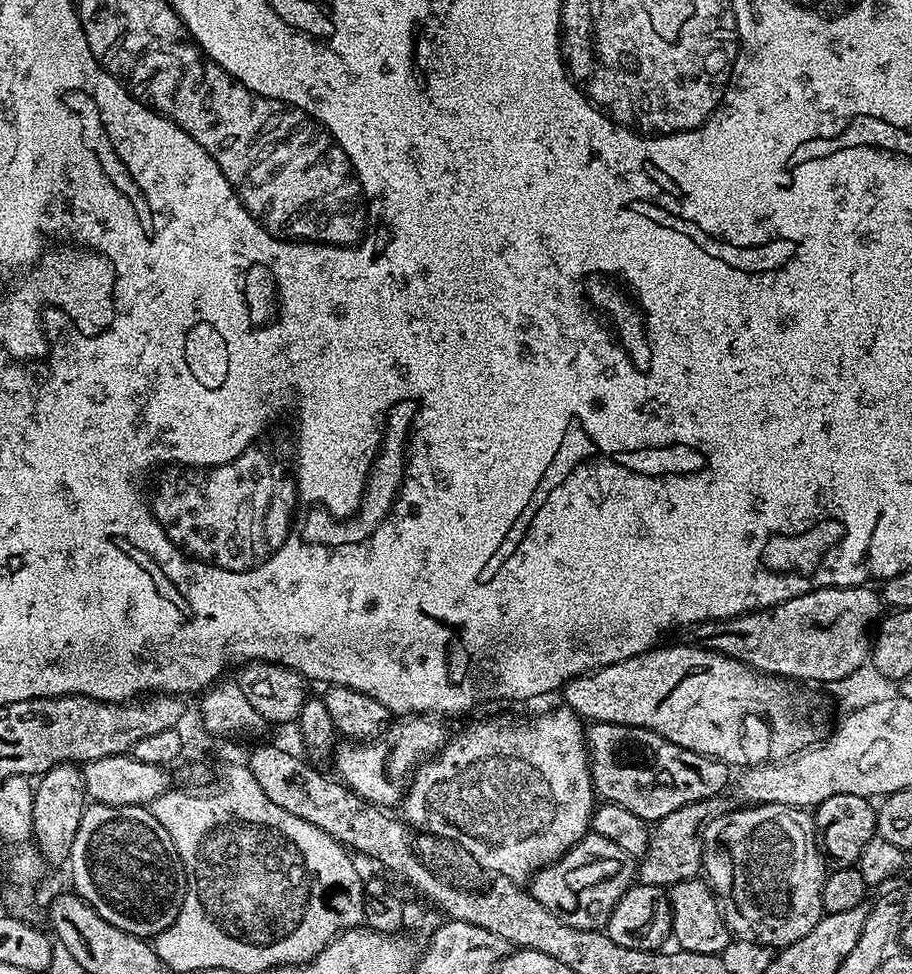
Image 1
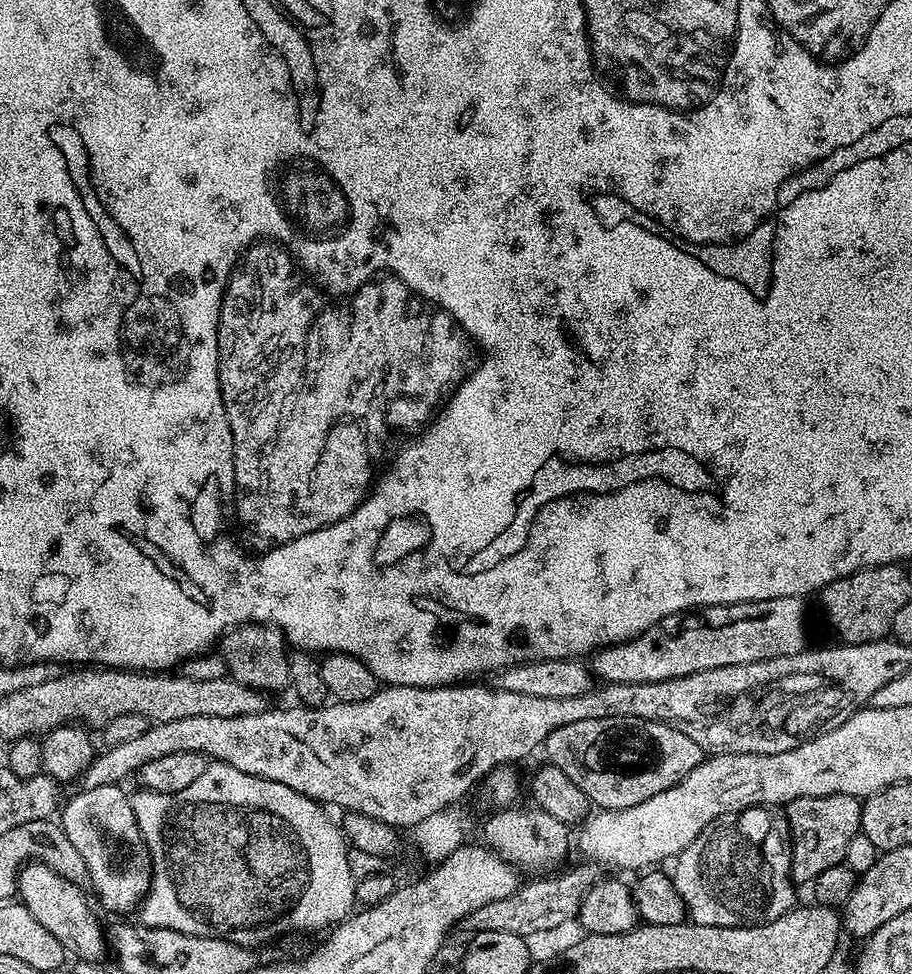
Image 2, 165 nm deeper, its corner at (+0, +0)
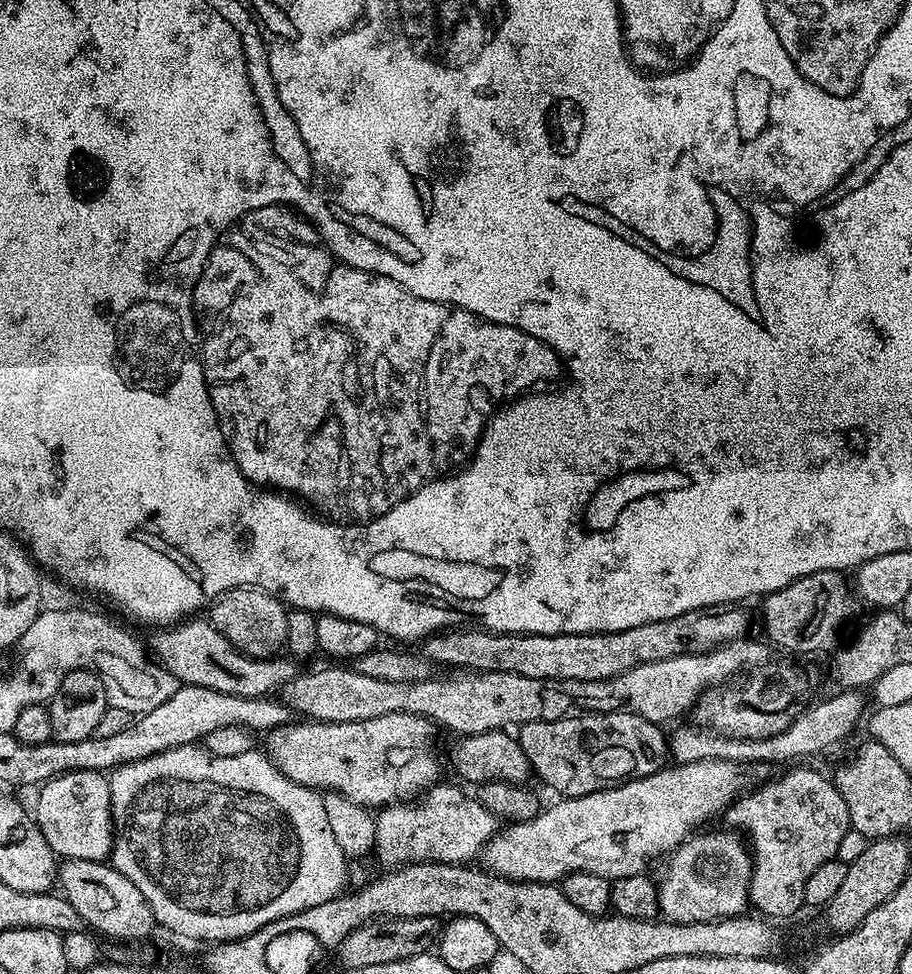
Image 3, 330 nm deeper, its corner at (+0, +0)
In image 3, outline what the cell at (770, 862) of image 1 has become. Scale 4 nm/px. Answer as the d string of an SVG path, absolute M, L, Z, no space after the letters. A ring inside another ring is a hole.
M701 831L671 853L668 873L658 884L663 919L679 924L710 922L725 916L742 916L749 911L752 854L739 831L723 831Z

